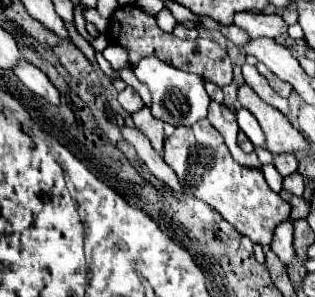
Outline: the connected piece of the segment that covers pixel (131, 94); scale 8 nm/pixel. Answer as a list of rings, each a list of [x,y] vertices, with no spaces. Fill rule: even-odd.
[[[125,87],[125,89],[119,93],[117,101],[119,101],[119,105],[121,105],[127,113],[135,113],[135,111],[139,111],[139,109],[143,107],[143,101],[141,101],[141,97],[137,95],[137,91],[135,91],[133,87]]]

